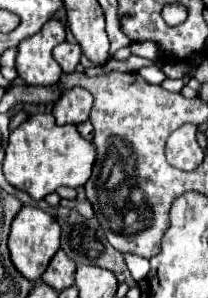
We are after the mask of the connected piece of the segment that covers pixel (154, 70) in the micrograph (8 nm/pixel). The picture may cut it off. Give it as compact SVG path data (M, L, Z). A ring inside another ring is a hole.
M158 66L143 67L138 73L142 78L146 78L146 82L150 82L150 84L160 84L164 80L164 72Z

